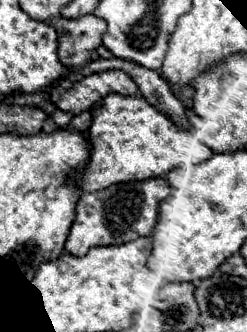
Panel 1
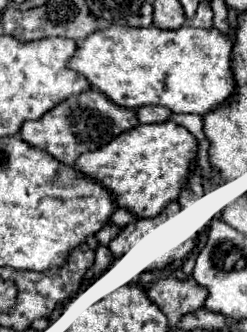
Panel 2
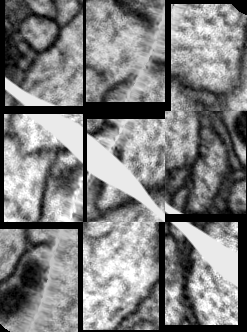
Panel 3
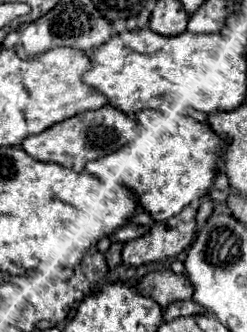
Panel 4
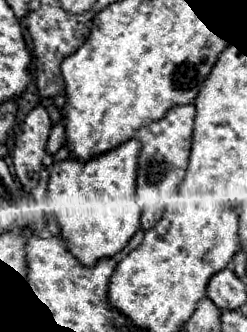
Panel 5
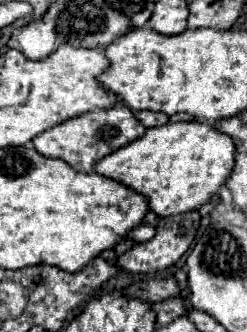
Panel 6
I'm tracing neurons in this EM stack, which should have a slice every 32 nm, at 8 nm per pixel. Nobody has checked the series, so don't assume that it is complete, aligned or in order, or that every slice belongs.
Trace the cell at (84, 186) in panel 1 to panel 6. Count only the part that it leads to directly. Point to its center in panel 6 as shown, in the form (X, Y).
(178, 166)

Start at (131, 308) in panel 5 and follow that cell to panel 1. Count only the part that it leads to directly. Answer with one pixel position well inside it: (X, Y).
(195, 232)

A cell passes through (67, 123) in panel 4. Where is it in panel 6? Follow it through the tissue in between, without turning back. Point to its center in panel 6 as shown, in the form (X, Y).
(82, 142)

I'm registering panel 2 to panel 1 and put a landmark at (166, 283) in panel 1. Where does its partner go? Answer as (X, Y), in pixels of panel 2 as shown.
(75, 40)

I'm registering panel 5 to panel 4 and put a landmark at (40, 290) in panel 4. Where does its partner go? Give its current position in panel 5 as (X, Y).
(61, 22)

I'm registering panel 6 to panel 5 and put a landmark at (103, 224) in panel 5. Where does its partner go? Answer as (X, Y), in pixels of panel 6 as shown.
(187, 153)

